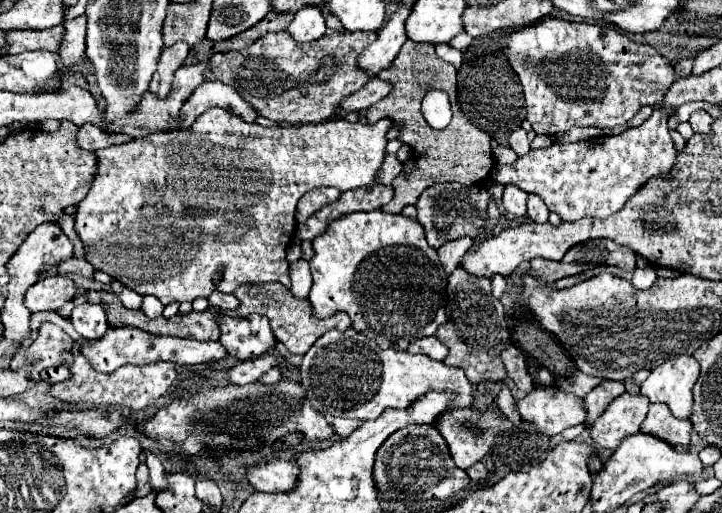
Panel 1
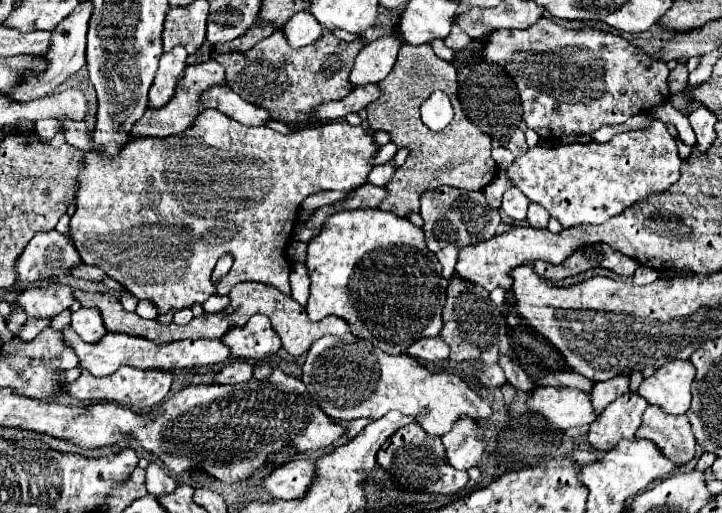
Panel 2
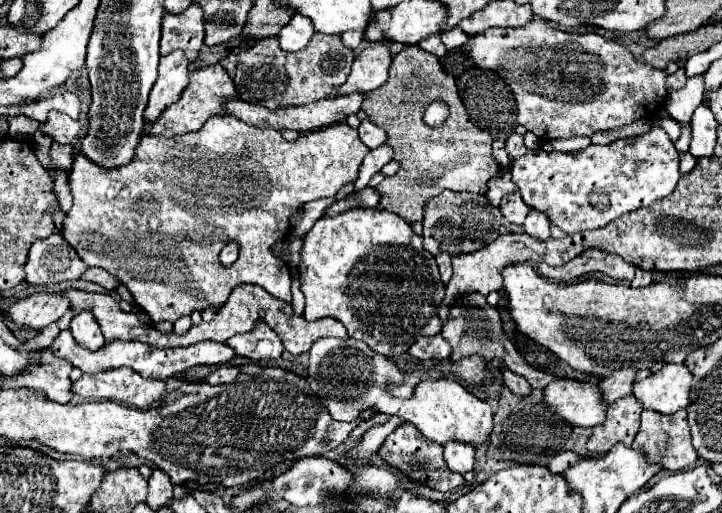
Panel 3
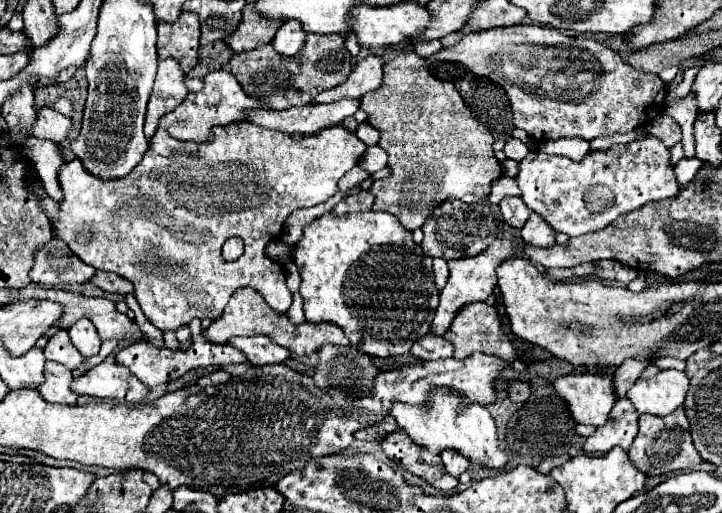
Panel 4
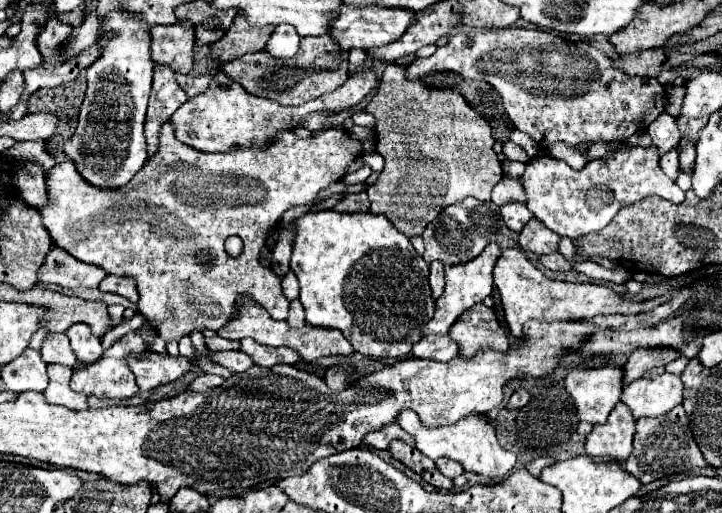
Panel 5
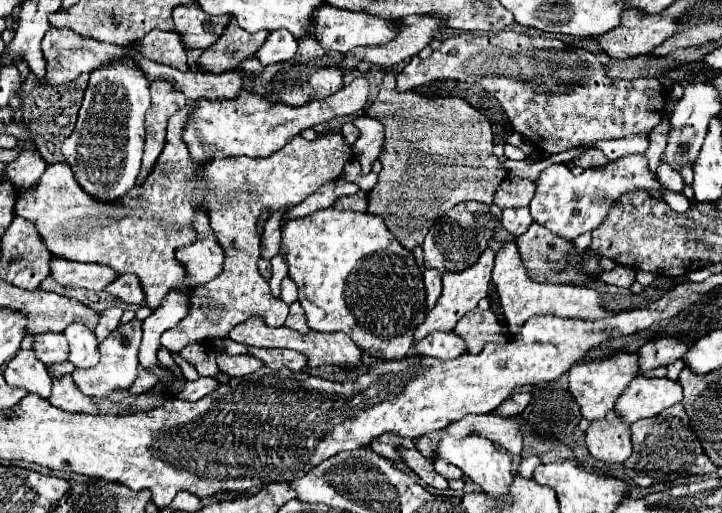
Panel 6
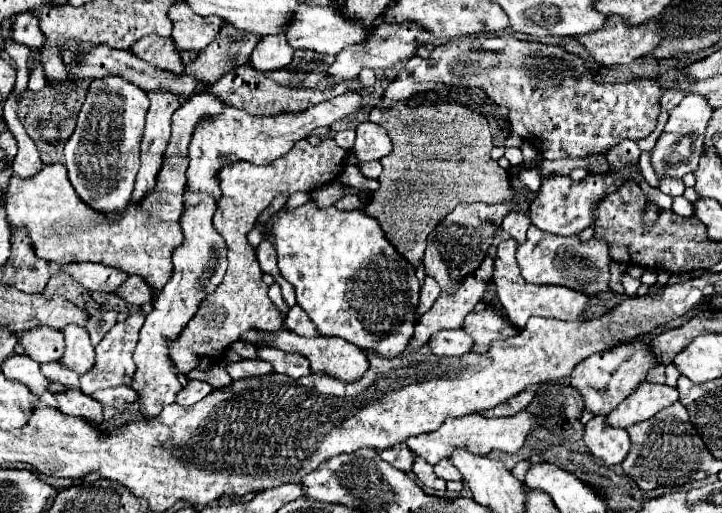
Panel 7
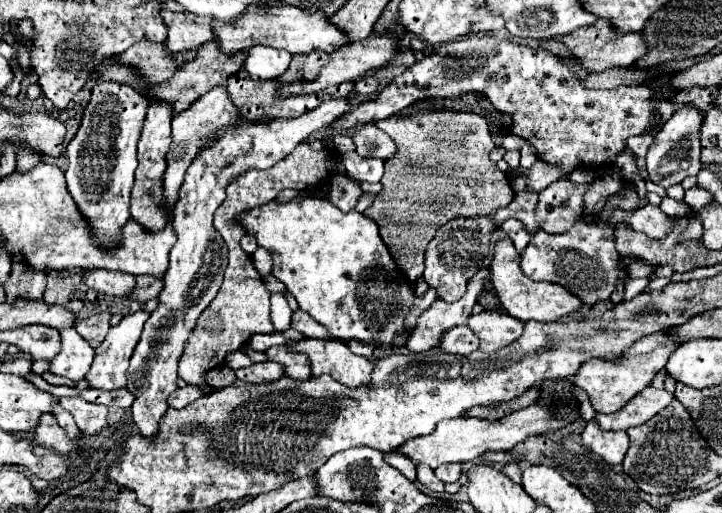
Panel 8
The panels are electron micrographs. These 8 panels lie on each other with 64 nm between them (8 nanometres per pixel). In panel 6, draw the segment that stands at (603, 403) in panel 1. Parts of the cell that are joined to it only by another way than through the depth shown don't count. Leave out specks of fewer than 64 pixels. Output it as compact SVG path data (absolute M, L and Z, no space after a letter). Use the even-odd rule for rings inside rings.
M662 336L642 346L640 352L640 374L646 370L654 370L658 366L668 366L676 362L688 350L688 338Z

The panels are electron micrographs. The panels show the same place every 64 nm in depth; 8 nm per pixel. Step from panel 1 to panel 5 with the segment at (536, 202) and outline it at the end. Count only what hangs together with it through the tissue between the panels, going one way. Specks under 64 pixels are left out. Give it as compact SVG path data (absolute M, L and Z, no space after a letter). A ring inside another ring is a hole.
M532 218L520 232L518 242L522 248L534 254L550 254L558 250L558 234L540 224L540 220Z

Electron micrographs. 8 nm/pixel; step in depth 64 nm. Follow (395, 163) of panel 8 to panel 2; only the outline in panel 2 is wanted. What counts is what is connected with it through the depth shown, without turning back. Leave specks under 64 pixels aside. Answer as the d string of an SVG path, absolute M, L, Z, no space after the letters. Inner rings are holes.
M402 44L398 52L398 60L392 72L380 82L382 96L368 104L368 122L370 128L386 130L392 134L392 142L410 150L404 166L396 170L392 180L386 184L388 198L380 204L382 210L394 212L398 216L408 216L408 212L418 212L422 192L438 186L456 186L462 190L482 190L496 176L496 162L490 156L490 136L484 134L478 126L474 126L458 100L458 84L456 84L456 68L454 64L438 58L430 44L412 46ZM442 90L450 96L454 106L454 120L444 130L434 132L420 120L420 104L434 92Z

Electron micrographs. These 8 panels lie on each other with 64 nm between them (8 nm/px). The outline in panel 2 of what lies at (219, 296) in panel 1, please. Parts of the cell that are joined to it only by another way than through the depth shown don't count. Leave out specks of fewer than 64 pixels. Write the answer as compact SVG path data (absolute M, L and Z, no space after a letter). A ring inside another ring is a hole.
M216 295L211 296L204 304L204 311L207 313L216 313L224 310L230 304L228 296L219 297Z

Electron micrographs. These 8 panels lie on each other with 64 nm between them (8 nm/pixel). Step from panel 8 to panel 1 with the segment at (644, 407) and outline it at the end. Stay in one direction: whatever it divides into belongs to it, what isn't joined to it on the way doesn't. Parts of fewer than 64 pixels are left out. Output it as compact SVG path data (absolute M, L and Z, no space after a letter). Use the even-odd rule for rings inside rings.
M676 356L656 366L640 386L640 394L650 402L664 402L676 418L692 416L692 386L700 374L700 364L692 356Z

